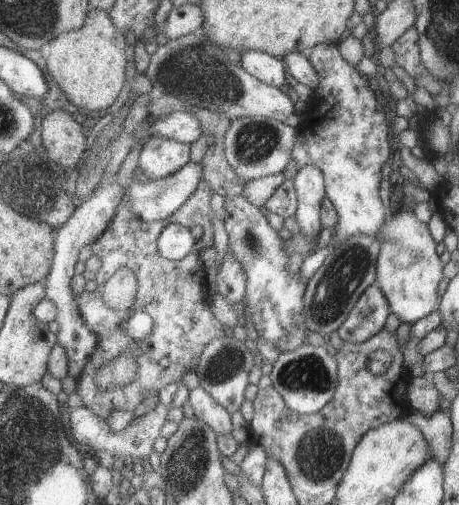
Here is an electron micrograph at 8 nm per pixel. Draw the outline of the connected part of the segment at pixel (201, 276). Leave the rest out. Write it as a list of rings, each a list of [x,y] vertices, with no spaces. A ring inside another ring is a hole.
[[[203,180],[199,186],[199,190],[195,195],[179,210],[175,212],[171,218],[161,222],[145,222],[143,218],[139,218],[133,212],[133,206],[129,200],[123,200],[119,208],[115,221],[109,226],[105,235],[92,245],[95,255],[103,258],[103,268],[97,274],[97,281],[99,288],[95,292],[88,292],[81,294],[77,298],[81,312],[89,328],[96,334],[101,336],[101,342],[97,348],[97,352],[92,356],[92,360],[87,364],[84,375],[78,380],[77,393],[82,398],[86,407],[91,408],[96,414],[99,414],[103,420],[107,420],[113,414],[114,410],[119,411],[137,411],[137,408],[143,404],[143,400],[147,398],[149,392],[157,392],[173,383],[181,383],[183,377],[188,372],[197,372],[201,366],[201,360],[204,357],[205,350],[208,349],[209,344],[215,338],[223,338],[226,326],[223,325],[220,318],[213,310],[212,296],[205,298],[205,286],[208,286],[209,273],[208,268],[201,259],[201,254],[210,247],[215,247],[217,244],[215,224],[215,210],[213,210],[213,194],[215,193],[213,186],[207,181]],[[171,223],[178,223],[185,227],[201,226],[205,234],[198,240],[195,250],[189,254],[187,258],[181,261],[171,261],[161,254],[160,239],[165,231],[165,228]],[[121,267],[129,267],[140,279],[140,292],[138,295],[138,302],[127,311],[117,311],[109,308],[103,296],[103,288],[105,284],[119,272]],[[125,352],[133,352],[137,356],[139,362],[139,372],[137,372],[137,380],[125,388],[115,388],[115,390],[103,390],[97,382],[99,372],[113,362],[117,356],[125,354]]]

